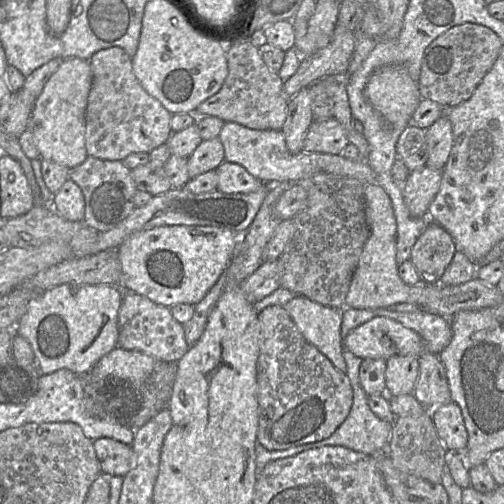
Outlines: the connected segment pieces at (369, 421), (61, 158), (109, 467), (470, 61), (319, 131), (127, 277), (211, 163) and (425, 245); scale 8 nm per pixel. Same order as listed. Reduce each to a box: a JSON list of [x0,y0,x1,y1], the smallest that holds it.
[[309,350,394,455],[29,57,92,168],[93,437,134,477],[418,23,502,106],[302,118,348,155],[116,225,248,307],[188,137,224,179],[410,221,456,284]]

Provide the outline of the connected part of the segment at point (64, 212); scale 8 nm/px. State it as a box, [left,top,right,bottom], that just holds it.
[53,178,85,221]

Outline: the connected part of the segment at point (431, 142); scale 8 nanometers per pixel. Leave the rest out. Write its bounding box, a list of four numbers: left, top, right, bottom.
[425,115,453,171]

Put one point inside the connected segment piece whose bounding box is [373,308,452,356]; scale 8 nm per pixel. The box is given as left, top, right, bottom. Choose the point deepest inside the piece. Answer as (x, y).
(435, 330)

